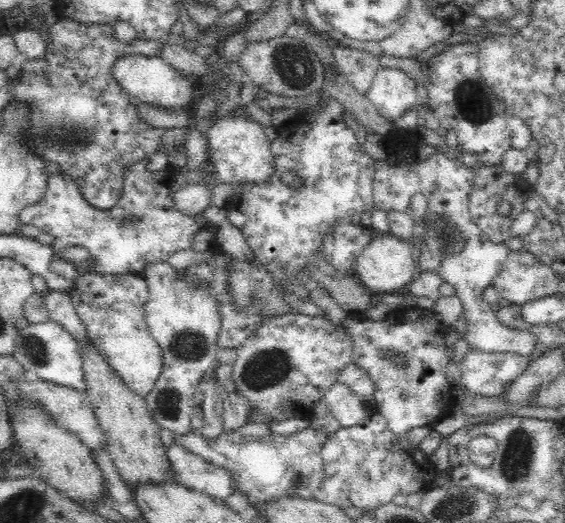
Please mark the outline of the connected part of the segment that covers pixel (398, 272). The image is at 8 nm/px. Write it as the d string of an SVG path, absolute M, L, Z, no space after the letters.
M374 231L374 235L356 257L352 274L373 293L401 294L418 274L409 243L388 232Z

